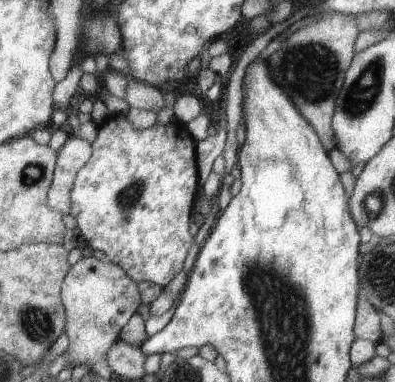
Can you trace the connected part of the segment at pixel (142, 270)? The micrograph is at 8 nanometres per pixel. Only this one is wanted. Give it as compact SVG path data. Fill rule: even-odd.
M110 115L99 126L91 160L77 173L71 194L71 214L81 231L79 234L87 241L88 251L103 251L107 259L119 265L133 281L151 281L163 289L181 271L191 245L195 245L189 225L197 189L199 177L195 141L183 122L173 119L167 125L155 124L148 129L137 130L126 116Z

